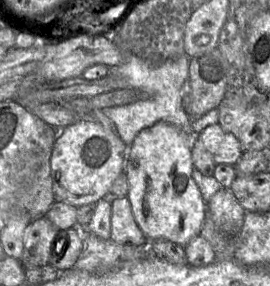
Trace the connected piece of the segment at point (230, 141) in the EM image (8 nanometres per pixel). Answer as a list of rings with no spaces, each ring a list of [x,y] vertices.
[[[219,123],[207,126],[197,134],[197,138],[216,164],[235,166],[243,154],[239,140],[233,134],[225,132]]]

